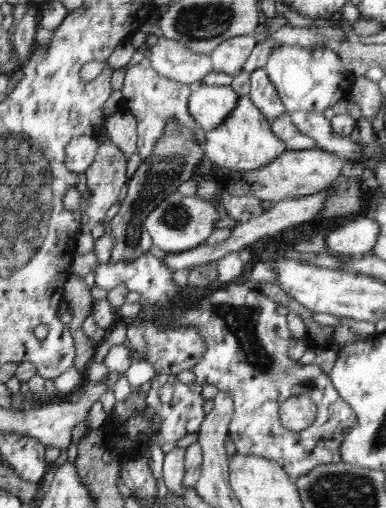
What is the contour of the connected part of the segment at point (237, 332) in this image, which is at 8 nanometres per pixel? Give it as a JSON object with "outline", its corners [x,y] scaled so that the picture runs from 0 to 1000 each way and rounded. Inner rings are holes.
{"outline":[[[378,498],[378,502],[368,502],[368,506],[358,506],[358,510],[347,510],[347,514],[301,514],[301,518],[269,518],[269,522],[254,522],[241,530],[246,541],[246,557],[259,563],[264,569],[288,571],[301,565],[324,565],[329,573],[352,573],[352,577],[363,579],[363,593],[368,596],[389,596],[402,600],[409,606],[407,616],[399,616],[399,624],[407,632],[417,632],[417,636],[440,638],[443,644],[500,644],[510,646],[513,657],[531,669],[534,691],[528,691],[528,703],[497,722],[497,730],[505,738],[503,754],[518,756],[526,760],[528,756],[552,756],[565,762],[565,770],[580,768],[580,772],[596,772],[601,776],[601,787],[606,787],[606,813],[593,837],[593,856],[606,866],[606,874],[611,874],[611,888],[624,892],[627,896],[661,894],[663,900],[681,900],[684,904],[712,907],[718,913],[731,917],[736,929],[746,935],[746,941],[754,943],[756,949],[767,949],[777,939],[798,937],[798,931],[808,929],[824,915],[850,915],[860,909],[886,909],[886,890],[881,890],[881,880],[886,880],[886,864],[891,864],[891,856],[915,837],[922,837],[922,811],[912,809],[912,803],[891,789],[891,783],[876,776],[876,768],[865,764],[865,756],[860,756],[860,748],[855,740],[850,740],[837,728],[834,722],[824,717],[777,717],[777,713],[767,709],[756,709],[751,701],[746,701],[744,687],[754,675],[754,667],[762,661],[769,646],[744,636],[744,624],[725,620],[720,616],[718,598],[705,593],[699,587],[684,583],[684,579],[674,577],[674,573],[653,571],[637,561],[609,559],[601,557],[593,563],[583,563],[575,569],[554,571],[554,575],[544,575],[539,581],[526,581],[510,587],[503,593],[482,593],[472,583],[472,565],[459,563],[446,553],[446,541],[451,535],[446,531],[435,531],[430,524],[425,524],[425,514],[420,510],[404,510],[399,502],[389,498]],[[767,776],[790,776],[793,780],[803,780],[803,785],[819,795],[824,815],[819,817],[816,829],[790,844],[788,848],[751,848],[733,839],[733,833],[723,823],[723,801],[733,789],[741,789],[751,780]]]}

